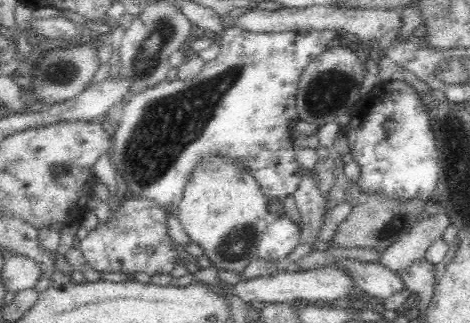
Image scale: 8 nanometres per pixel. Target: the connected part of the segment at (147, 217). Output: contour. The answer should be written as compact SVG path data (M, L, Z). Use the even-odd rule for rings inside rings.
M126 197L125 201L117 201L113 214L106 224L99 224L97 229L88 233L79 243L79 250L87 263L98 272L115 273L147 273L153 276L157 273L171 273L175 267L177 251L175 242L167 234L167 210L153 200Z

